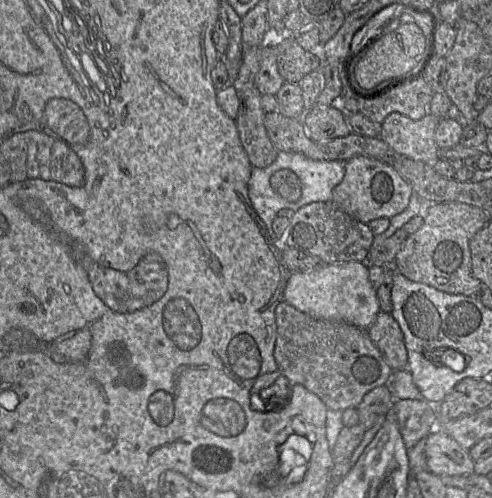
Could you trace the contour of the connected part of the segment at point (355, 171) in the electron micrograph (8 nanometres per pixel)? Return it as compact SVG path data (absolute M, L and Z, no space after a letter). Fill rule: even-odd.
M355 156L346 162L344 177L332 190L332 200L349 216L367 224L376 218L390 219L399 214L412 194L410 184L392 166L367 156Z

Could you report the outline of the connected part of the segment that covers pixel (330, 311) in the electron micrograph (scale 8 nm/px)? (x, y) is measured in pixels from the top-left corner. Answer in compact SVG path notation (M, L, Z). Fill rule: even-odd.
M366 262L320 264L303 272L292 272L283 292L283 301L316 319L348 323L368 329L380 311L376 290L370 284Z

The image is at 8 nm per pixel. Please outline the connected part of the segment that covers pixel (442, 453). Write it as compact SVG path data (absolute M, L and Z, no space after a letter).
M434 429L426 437L428 470L437 476L473 474L475 461L468 450L445 432Z

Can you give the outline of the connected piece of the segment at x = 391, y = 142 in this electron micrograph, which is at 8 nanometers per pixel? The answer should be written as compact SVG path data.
M393 112L381 124L380 138L396 152L433 165L439 159L435 131L441 119L427 114L422 119L412 120L403 114Z

